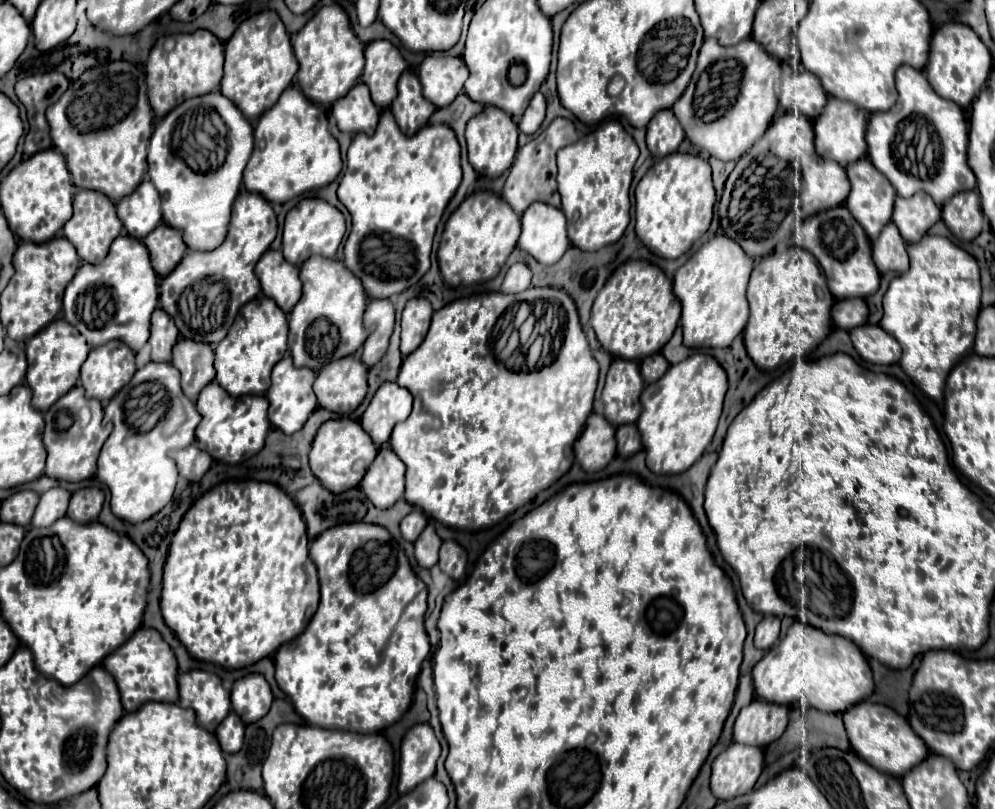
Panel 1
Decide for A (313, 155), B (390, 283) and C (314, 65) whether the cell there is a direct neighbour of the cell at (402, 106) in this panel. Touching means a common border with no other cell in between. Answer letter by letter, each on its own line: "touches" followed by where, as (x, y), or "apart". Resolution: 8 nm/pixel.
A: apart
B: touches (400, 127)
C: apart

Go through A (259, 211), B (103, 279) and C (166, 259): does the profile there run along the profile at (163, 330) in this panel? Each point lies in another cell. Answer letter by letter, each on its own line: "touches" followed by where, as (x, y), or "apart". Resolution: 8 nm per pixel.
A: touches (171, 319)
B: touches (150, 325)
C: apart

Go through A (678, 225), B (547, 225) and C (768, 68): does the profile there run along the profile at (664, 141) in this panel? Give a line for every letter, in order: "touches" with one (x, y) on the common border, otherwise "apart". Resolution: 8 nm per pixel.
A: touches (667, 155)
B: apart
C: touches (678, 122)

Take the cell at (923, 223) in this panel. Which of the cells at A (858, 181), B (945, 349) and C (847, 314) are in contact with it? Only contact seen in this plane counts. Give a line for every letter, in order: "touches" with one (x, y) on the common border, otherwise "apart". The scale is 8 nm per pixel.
A: touches (893, 207)
B: touches (918, 241)
C: apart

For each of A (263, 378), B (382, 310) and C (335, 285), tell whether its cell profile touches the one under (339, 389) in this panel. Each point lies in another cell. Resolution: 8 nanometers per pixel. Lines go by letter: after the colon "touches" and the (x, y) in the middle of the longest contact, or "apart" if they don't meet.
A: apart
B: touches (362, 361)
C: touches (336, 359)

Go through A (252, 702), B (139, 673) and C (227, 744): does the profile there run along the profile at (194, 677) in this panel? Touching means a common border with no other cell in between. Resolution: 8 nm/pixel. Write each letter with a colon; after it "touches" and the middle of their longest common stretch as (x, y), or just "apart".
A: touches (230, 700)
B: touches (178, 687)
C: touches (221, 721)

